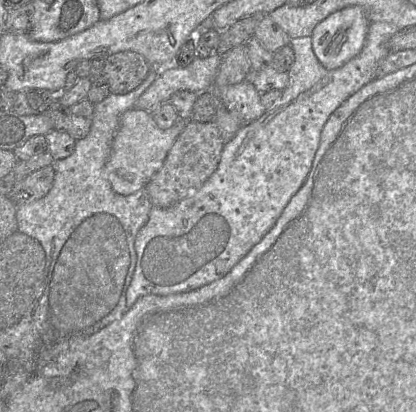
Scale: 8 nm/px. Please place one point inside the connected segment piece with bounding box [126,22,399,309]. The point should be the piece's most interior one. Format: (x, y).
(197, 241)

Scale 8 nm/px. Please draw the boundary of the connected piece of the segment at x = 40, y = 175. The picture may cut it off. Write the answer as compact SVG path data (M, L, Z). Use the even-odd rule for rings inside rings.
M54 165L43 167L18 181L9 197L16 204L25 204L44 197L51 189L55 178Z

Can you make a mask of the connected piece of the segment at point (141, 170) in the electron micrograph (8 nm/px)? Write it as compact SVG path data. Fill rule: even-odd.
M137 108L125 111L120 118L106 165L107 179L113 191L122 196L129 196L145 188L162 167L169 150L185 128L186 122L178 120L173 127L162 130L150 112Z

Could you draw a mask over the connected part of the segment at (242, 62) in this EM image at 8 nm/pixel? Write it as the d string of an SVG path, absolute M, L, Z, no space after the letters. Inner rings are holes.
M246 45L237 46L222 56L213 87L238 84L247 80L252 71Z

